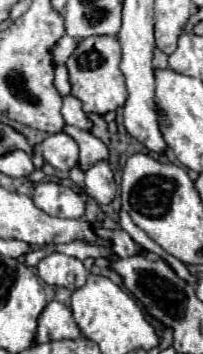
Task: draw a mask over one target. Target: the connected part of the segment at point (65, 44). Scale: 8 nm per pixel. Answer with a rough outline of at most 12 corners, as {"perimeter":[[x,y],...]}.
{"perimeter":[[64,35],[54,49],[54,63],[66,63],[78,39]]}

